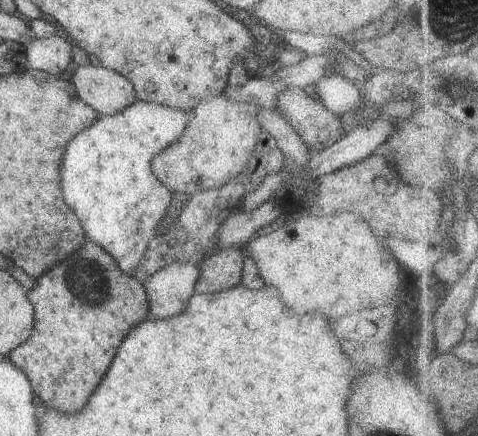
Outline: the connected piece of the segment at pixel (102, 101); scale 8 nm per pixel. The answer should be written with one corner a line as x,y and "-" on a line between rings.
93,65
76,66
69,82
78,97
88,104
99,116
120,113
132,102
136,94
132,84
114,70

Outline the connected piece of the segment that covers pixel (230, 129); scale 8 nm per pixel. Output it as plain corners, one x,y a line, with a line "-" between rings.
221,95
203,99
197,106
188,110
188,121
180,137
151,158
151,170
159,182
162,182
171,192
192,195
197,191
217,190
225,186
237,174
245,173
245,168
249,166
249,160
254,152
256,136
261,131
257,117
259,109
260,106
253,102
234,103

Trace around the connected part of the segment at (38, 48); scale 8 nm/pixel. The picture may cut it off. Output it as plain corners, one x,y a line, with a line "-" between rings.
57,34
45,39
33,39
24,52
27,69
39,69
50,75
60,75
72,66
71,43

